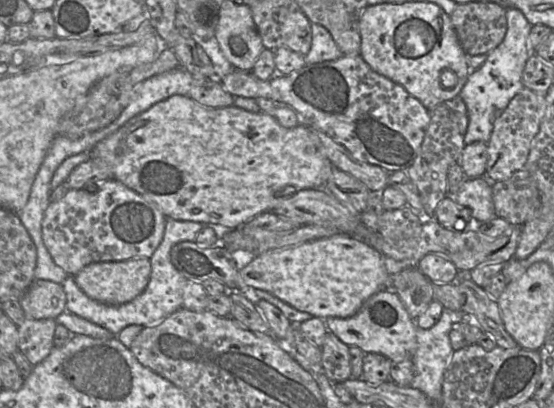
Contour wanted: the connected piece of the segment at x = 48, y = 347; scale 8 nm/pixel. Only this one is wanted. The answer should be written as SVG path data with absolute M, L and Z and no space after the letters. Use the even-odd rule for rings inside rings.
M25 318L18 325L18 351L24 354L30 364L43 362L54 348L55 319L33 320Z

